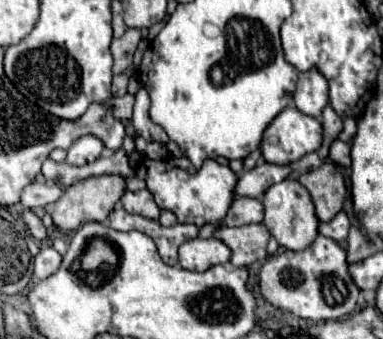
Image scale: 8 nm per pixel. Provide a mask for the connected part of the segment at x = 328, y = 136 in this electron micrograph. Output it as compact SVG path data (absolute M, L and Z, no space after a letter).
M327 105L327 107L323 109L323 143L321 143L319 151L317 151L321 159L327 157L327 153L329 153L329 145L337 139L341 127L343 127L341 117Z

